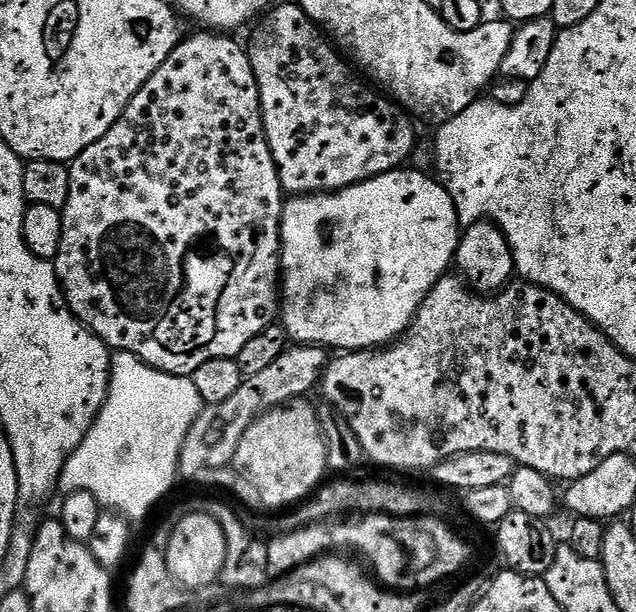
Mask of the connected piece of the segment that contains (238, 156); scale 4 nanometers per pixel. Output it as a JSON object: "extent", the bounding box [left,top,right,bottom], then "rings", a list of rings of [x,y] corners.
{"extent":[54,35,286,379],"rings":[[[208,35],[181,40],[171,55],[152,70],[151,77],[132,96],[124,114],[98,143],[86,147],[70,163],[70,195],[62,210],[62,243],[54,262],[56,277],[64,293],[64,302],[78,321],[103,339],[109,350],[121,349],[145,361],[149,370],[169,373],[181,379],[191,378],[202,363],[210,359],[236,358],[264,329],[278,317],[278,286],[282,281],[280,267],[280,217],[284,213],[286,194],[264,138],[260,119],[260,92],[252,65],[243,44],[231,41],[228,35]]]}

